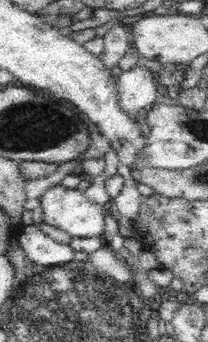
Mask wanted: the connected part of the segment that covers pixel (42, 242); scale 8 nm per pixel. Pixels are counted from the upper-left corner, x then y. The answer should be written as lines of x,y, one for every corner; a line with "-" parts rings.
34,223
18,233
18,243
24,248
29,261
40,266
58,266
73,261
74,249
70,244
56,242

